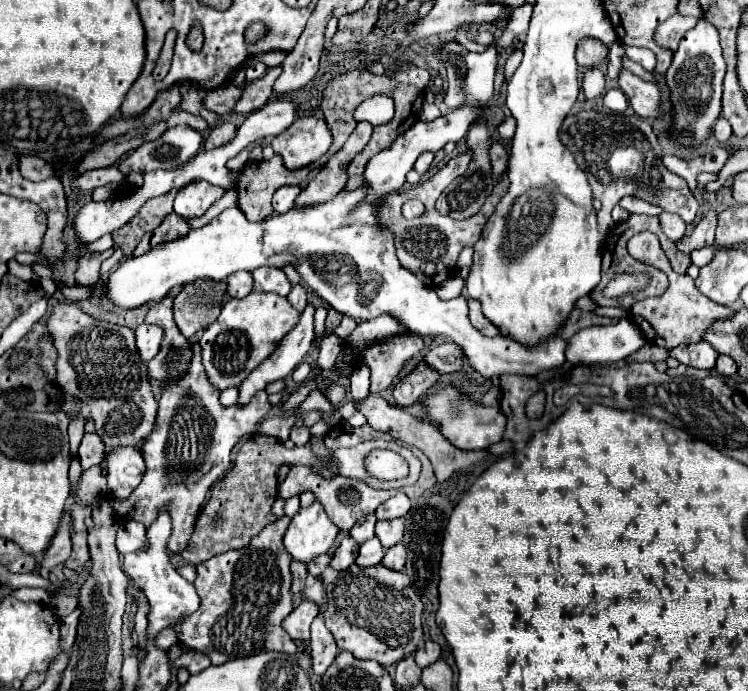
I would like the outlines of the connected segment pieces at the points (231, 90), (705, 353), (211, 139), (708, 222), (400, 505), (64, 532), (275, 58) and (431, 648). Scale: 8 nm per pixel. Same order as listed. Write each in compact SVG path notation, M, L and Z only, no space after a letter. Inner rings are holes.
M226 84L226 86L220 86L216 88L216 92L208 92L206 98L204 98L204 104L208 110L224 116L224 114L230 114L236 106L236 102L240 100L242 96L242 88L238 86L232 86L232 84Z
M696 342L696 344L680 344L678 348L670 350L670 356L680 360L686 366L694 368L708 368L712 370L716 364L716 350L708 342Z
M220 122L218 126L214 126L204 142L204 148L206 150L212 150L212 148L218 148L222 144L226 144L228 140L232 140L232 136L236 134L236 126L232 122Z
M708 210L702 220L698 222L698 226L694 228L694 232L690 236L686 236L684 240L680 240L678 248L682 252L692 252L694 248L702 248L702 246L712 246L714 244L714 230L718 224L718 216L714 210Z
M398 492L396 496L392 496L384 504L380 504L380 508L376 508L376 518L378 520L404 518L408 514L408 510L410 510L410 498L402 492Z
M64 516L62 522L60 522L60 526L58 526L58 530L56 530L56 534L54 534L54 538L52 538L52 542L50 542L50 546L46 548L46 552L42 556L42 562L40 562L40 568L38 568L40 576L42 578L48 578L50 570L54 566L58 566L58 564L64 564L68 560L70 552L72 552L70 518Z
M276 50L276 52L268 52L268 54L258 54L258 56L254 56L254 60L264 62L268 68L272 68L272 66L280 66L284 62L284 56L286 56L284 52Z
M428 640L428 642L422 642L418 646L418 650L414 652L414 660L420 668L426 668L430 664L434 664L436 660L440 658L440 646L434 642L434 640Z

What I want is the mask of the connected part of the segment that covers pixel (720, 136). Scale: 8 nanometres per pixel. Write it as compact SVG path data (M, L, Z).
M718 118L716 124L714 124L714 130L712 130L712 136L714 136L718 142L726 142L726 140L732 136L730 124L728 124L724 118Z

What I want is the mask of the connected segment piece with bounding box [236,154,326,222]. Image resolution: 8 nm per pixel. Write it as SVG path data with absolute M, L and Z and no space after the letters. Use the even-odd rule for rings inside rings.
M272 156L270 160L258 160L258 162L248 162L242 170L242 174L238 176L236 180L236 192L238 192L238 206L240 210L244 212L244 216L250 220L250 222L260 222L260 220L266 220L270 216L274 216L274 210L272 210L272 194L276 192L276 188L280 186L286 186L286 184L302 184L306 180L306 176L320 168L320 164L324 164L326 160L320 158L316 160L314 164L306 166L306 168L300 168L300 170L288 170L284 168L284 162L280 160L280 156Z

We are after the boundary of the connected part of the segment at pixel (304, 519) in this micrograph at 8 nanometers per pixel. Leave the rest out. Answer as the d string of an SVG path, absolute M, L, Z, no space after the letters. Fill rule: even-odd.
M314 502L310 508L302 508L292 518L284 534L284 546L294 560L308 564L316 556L326 554L332 548L338 532L340 532L338 526L326 516L324 508L318 502ZM294 542L300 542L300 544L294 544ZM302 548L306 548L306 554L302 552Z

